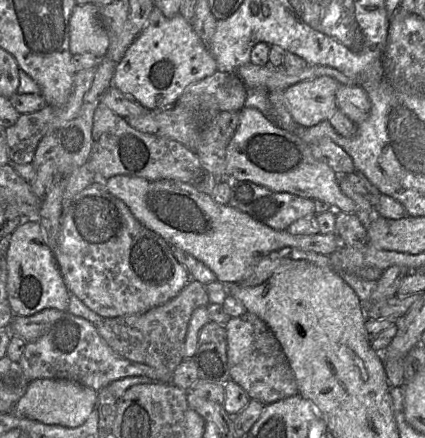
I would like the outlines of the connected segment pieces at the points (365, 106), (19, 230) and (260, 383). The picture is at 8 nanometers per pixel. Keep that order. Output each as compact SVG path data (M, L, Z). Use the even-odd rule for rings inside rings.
M359 85L341 86L336 91L338 109L356 125L365 121L371 109L366 91Z
M24 219L10 235L6 259L7 295L14 315L31 316L51 308L67 311L71 294L56 262L54 251L48 244L46 232L38 219Z
M245 312L225 324L227 359L231 380L240 385L251 400L264 405L298 395L298 387L280 343L266 323L253 313Z

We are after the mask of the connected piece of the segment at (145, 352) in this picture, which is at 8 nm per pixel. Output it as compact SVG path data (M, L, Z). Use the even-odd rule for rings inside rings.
M191 279L168 302L145 313L104 318L96 327L101 338L117 354L135 363L147 365L159 374L159 382L171 382L177 367L184 361L184 345L193 312L210 304L205 286Z

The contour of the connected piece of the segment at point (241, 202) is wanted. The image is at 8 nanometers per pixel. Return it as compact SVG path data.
M250 181L231 183L229 205L274 230L287 230L296 220L316 215L311 199L273 192Z

